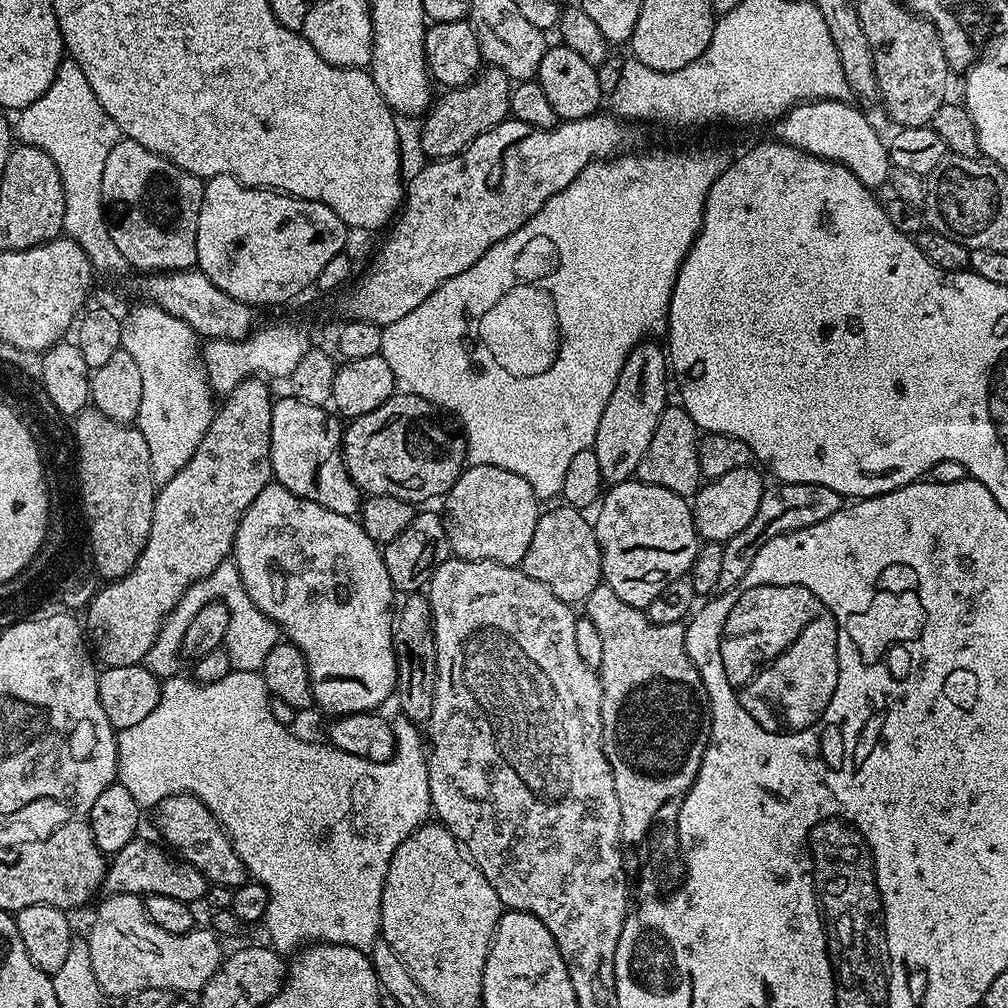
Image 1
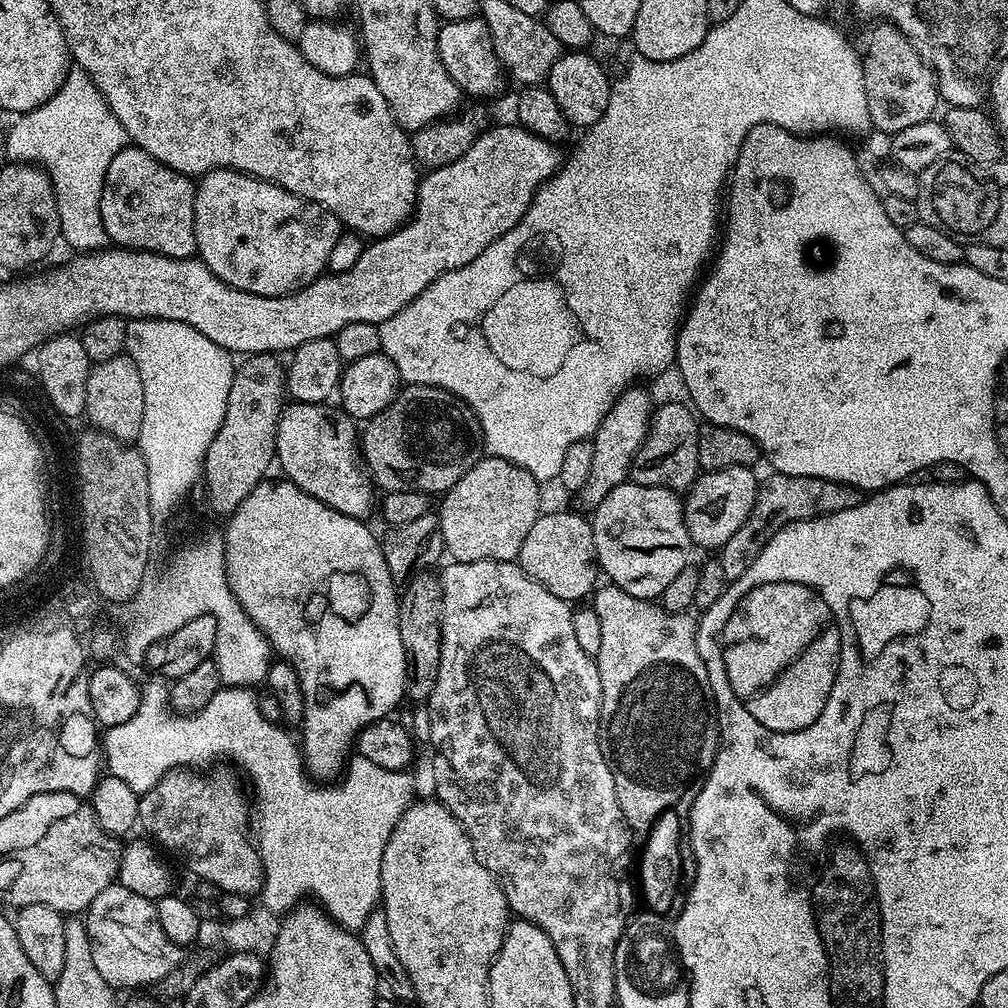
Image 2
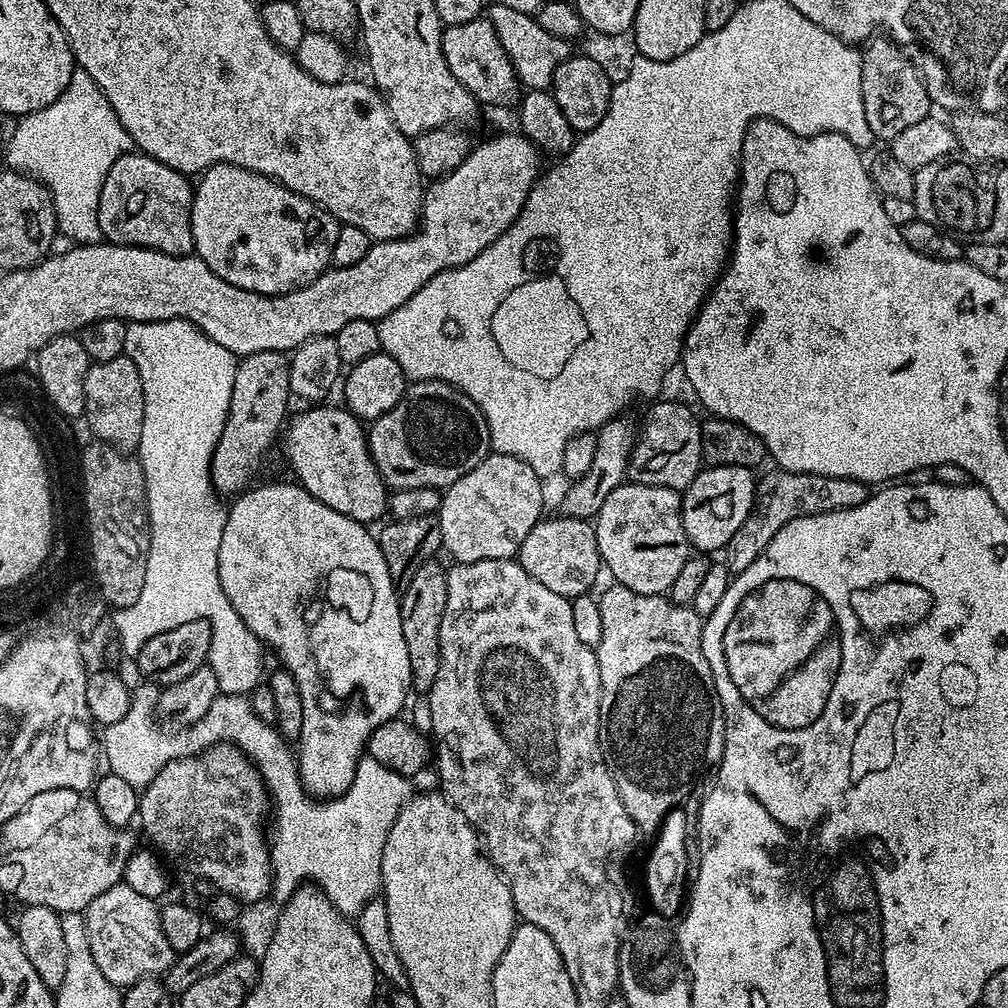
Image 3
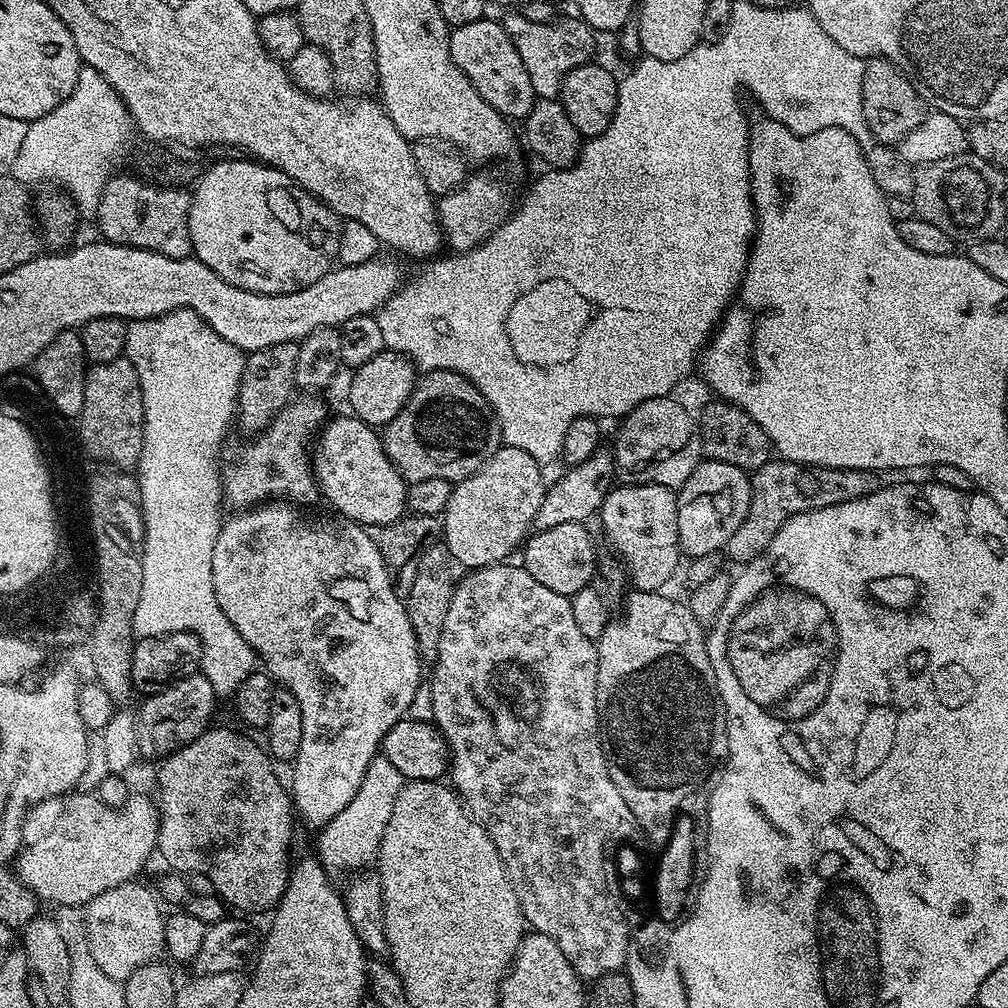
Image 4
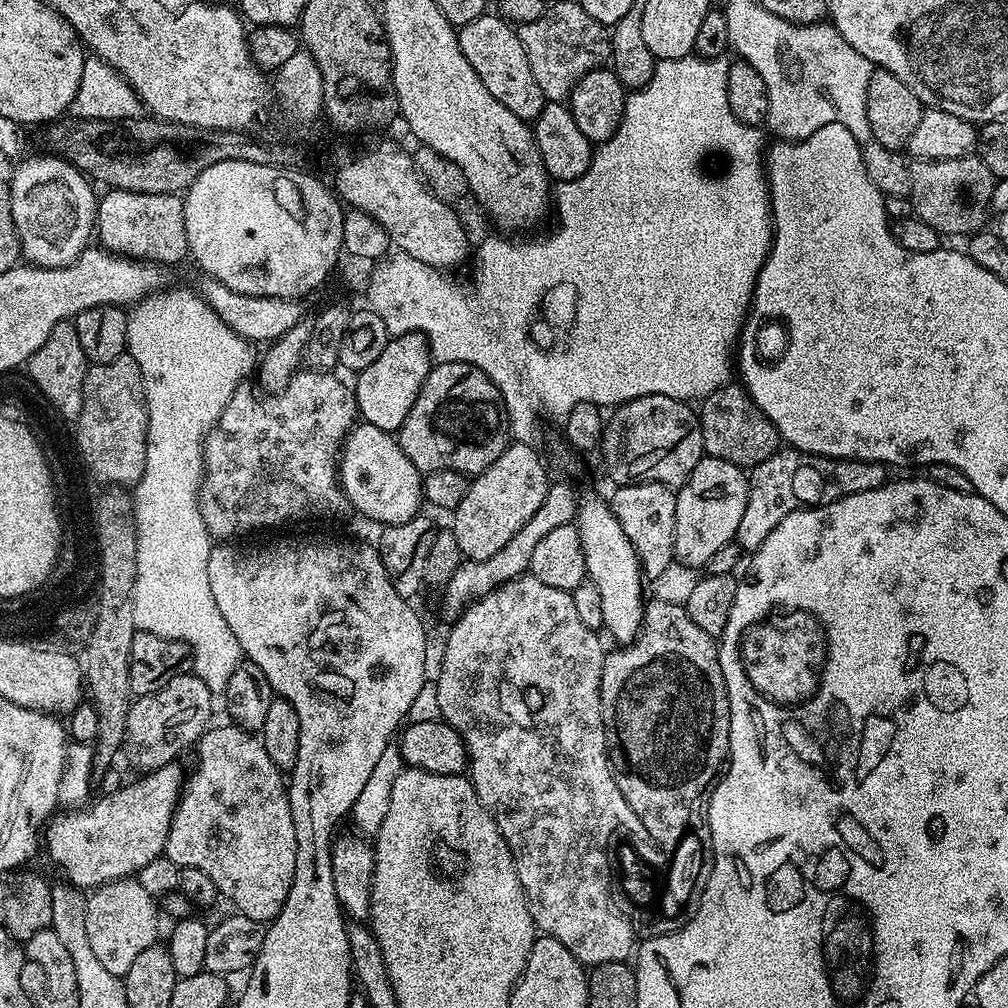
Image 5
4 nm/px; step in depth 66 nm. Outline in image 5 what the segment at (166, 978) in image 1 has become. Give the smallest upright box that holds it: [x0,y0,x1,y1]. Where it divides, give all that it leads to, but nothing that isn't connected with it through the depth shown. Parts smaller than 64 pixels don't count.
[86,878,162,978]

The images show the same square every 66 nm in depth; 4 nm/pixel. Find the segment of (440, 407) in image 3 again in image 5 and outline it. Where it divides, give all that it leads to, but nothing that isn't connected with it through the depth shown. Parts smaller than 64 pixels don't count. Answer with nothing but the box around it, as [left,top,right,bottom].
[398,362,510,478]

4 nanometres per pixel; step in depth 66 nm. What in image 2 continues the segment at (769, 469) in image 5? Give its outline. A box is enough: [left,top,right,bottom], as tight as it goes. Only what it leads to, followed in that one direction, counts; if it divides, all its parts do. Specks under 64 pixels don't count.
[718,472,862,582]

